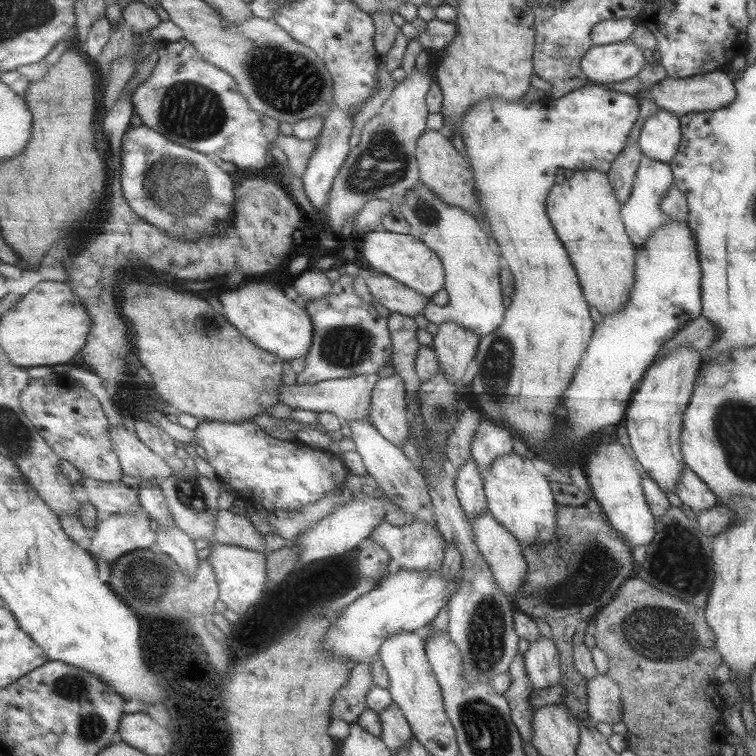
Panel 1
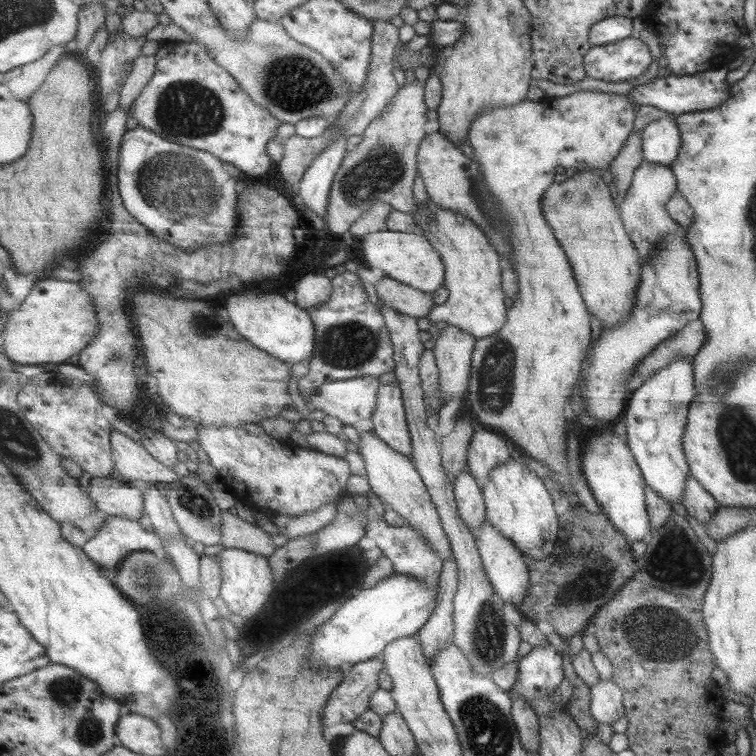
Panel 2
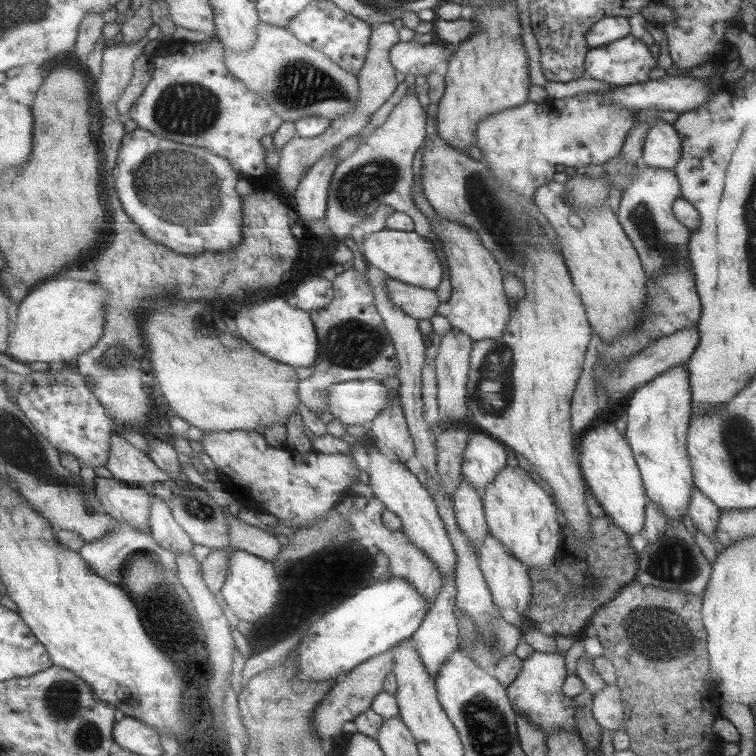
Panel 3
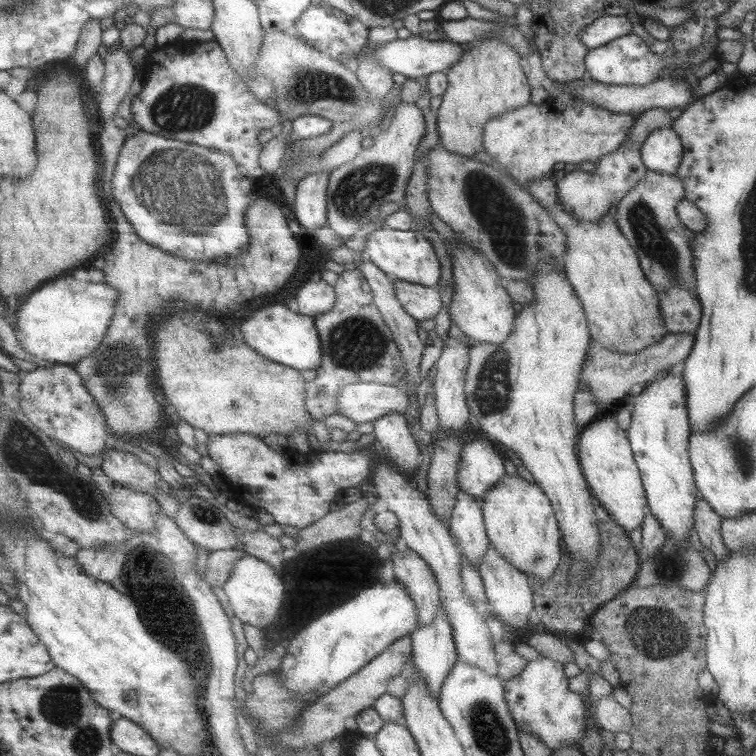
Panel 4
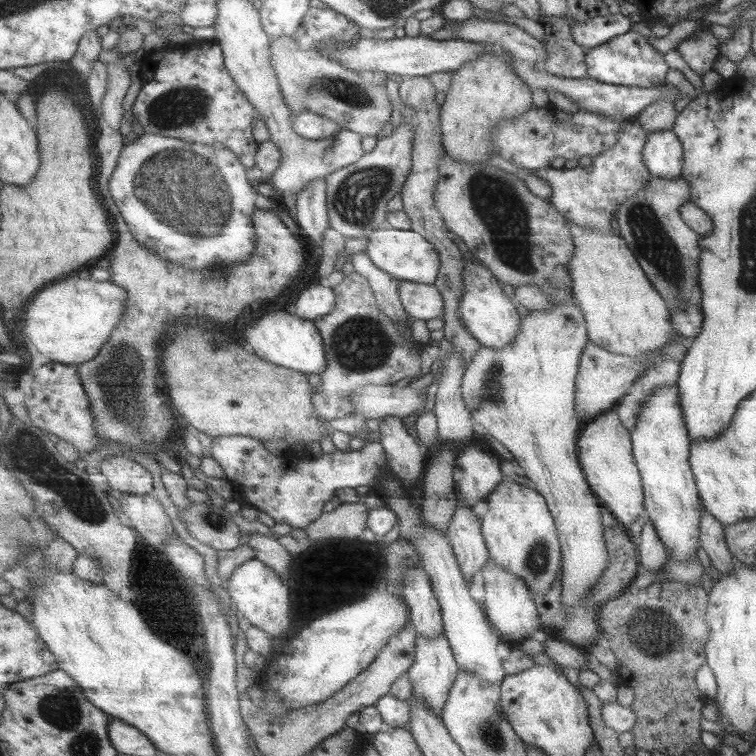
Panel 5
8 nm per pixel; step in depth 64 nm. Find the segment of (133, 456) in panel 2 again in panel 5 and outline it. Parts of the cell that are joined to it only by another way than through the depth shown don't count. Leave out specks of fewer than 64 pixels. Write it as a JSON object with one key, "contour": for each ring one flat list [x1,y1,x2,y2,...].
{"contour":[[122,455,107,457,100,464,100,469,113,490,145,496,155,488,153,474,131,457,126,458]]}

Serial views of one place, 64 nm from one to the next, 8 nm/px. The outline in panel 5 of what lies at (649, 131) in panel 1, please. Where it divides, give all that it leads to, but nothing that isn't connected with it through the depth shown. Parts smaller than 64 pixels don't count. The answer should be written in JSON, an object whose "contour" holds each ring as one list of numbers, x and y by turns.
{"contour":[[671,130,654,131,646,136,642,160,650,175,665,179,681,176,682,144]]}

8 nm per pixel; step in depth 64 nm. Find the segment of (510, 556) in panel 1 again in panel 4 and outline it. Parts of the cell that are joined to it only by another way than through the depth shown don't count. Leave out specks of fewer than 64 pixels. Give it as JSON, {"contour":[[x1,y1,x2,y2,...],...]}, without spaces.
{"contour":[[493,544,490,545,487,555,485,555,485,560,483,560,479,569,493,610,496,611,498,618,500,618,499,620,513,631,514,636,517,636,519,630,527,628,527,621,532,619,532,611,535,607,531,578,509,564,509,561,501,556,501,553,493,547]]}

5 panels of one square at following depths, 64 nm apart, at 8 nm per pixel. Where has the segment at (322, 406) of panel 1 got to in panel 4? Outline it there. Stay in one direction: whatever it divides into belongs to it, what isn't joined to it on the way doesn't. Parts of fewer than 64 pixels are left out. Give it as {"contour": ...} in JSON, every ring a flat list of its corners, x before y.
{"contour":[[359,382,349,384,342,388,338,397,338,410,341,415,353,418,353,422,363,424,363,422,374,423,379,418,397,412,398,414,408,414,410,399,407,388,386,385,377,382]]}

